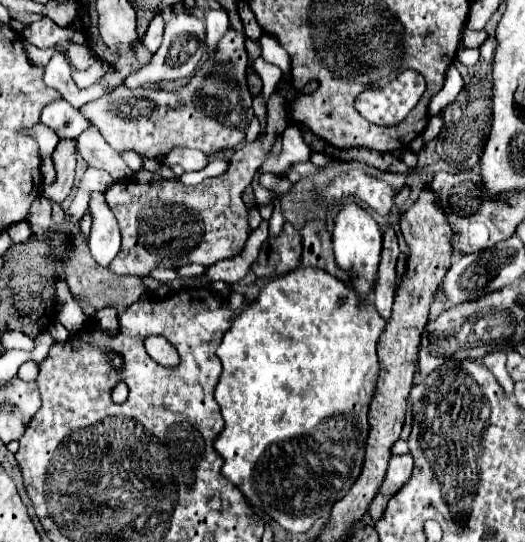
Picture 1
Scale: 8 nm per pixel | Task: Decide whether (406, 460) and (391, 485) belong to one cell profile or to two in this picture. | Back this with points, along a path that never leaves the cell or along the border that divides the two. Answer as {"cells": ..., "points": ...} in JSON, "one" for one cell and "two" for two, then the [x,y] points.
{"cells":"one","points":[[399,473]]}

